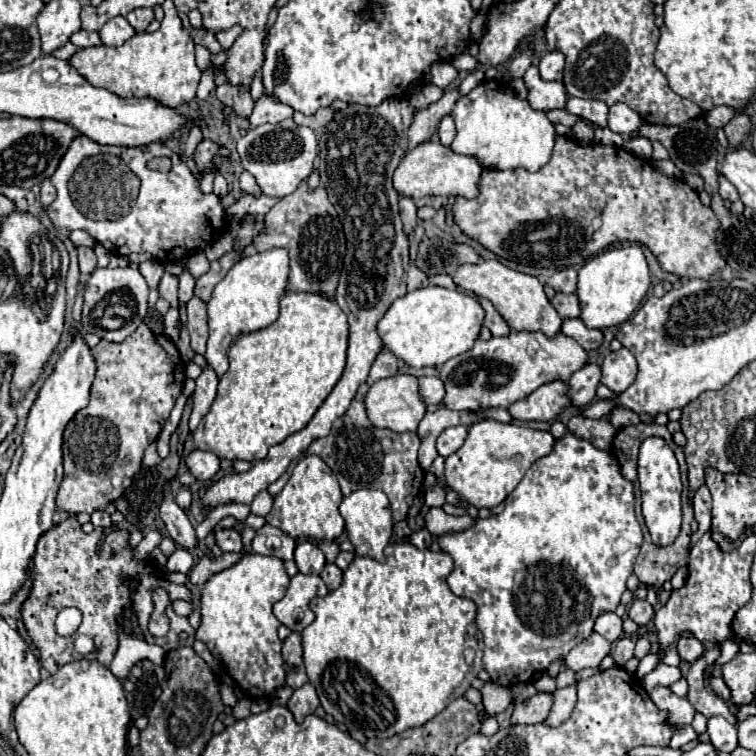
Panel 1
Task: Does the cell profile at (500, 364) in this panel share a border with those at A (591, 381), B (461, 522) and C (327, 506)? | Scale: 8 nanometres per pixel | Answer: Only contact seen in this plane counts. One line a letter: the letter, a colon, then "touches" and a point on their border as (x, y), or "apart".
A: touches (577, 369)
B: apart
C: apart

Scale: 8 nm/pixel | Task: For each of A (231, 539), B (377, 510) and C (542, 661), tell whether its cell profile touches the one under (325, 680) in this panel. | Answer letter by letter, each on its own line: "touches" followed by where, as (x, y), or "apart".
A: apart
B: touches (375, 559)
C: touches (468, 599)

